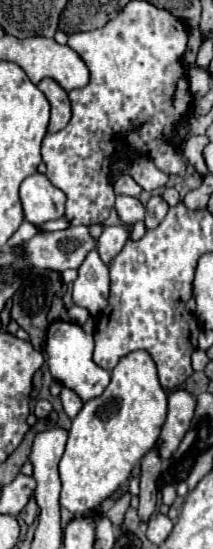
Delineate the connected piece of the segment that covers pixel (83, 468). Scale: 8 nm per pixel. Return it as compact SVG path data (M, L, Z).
M132 351L126 357L122 357L118 365L112 369L112 381L104 389L104 393L100 397L86 401L82 411L72 421L66 451L60 461L60 479L62 479L60 505L74 515L84 515L90 509L96 509L122 483L126 483L132 473L132 467L138 465L146 455L146 451L150 451L156 445L160 427L166 421L166 403L168 403L168 397L158 381L156 363L150 357L150 353Z

